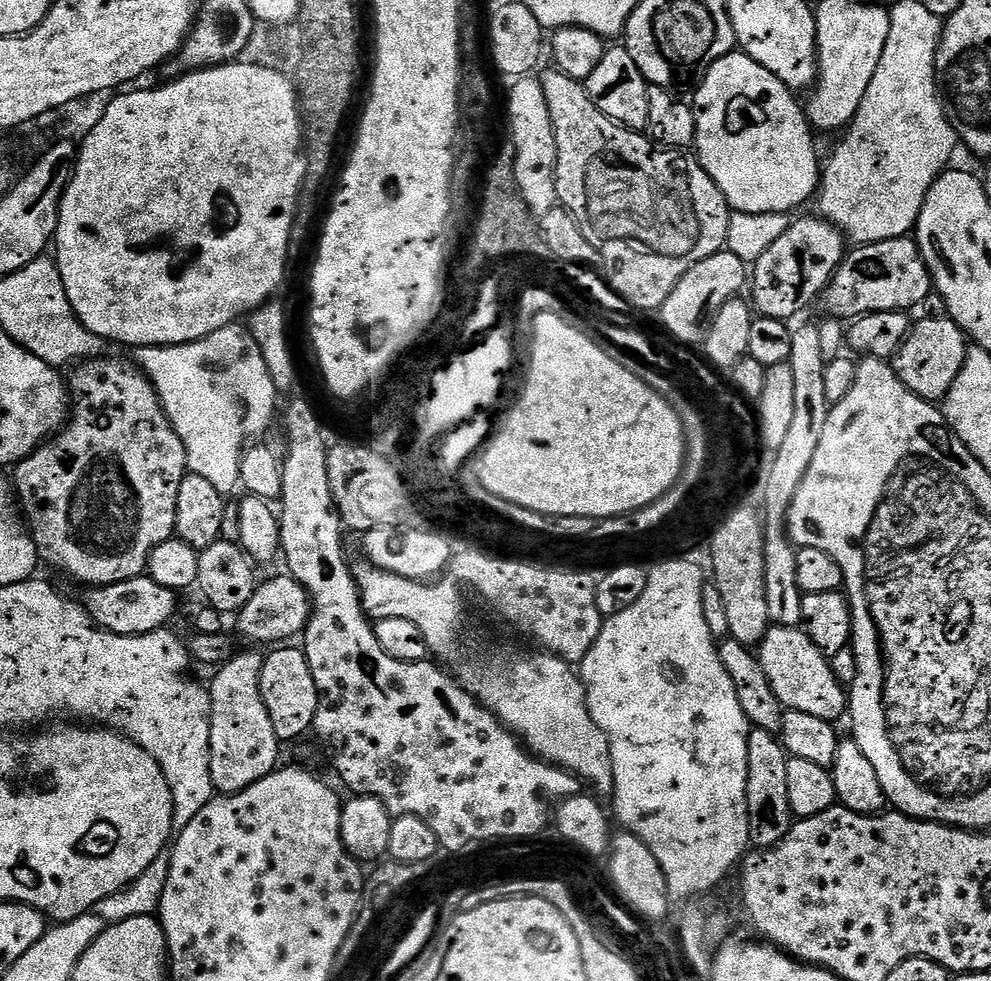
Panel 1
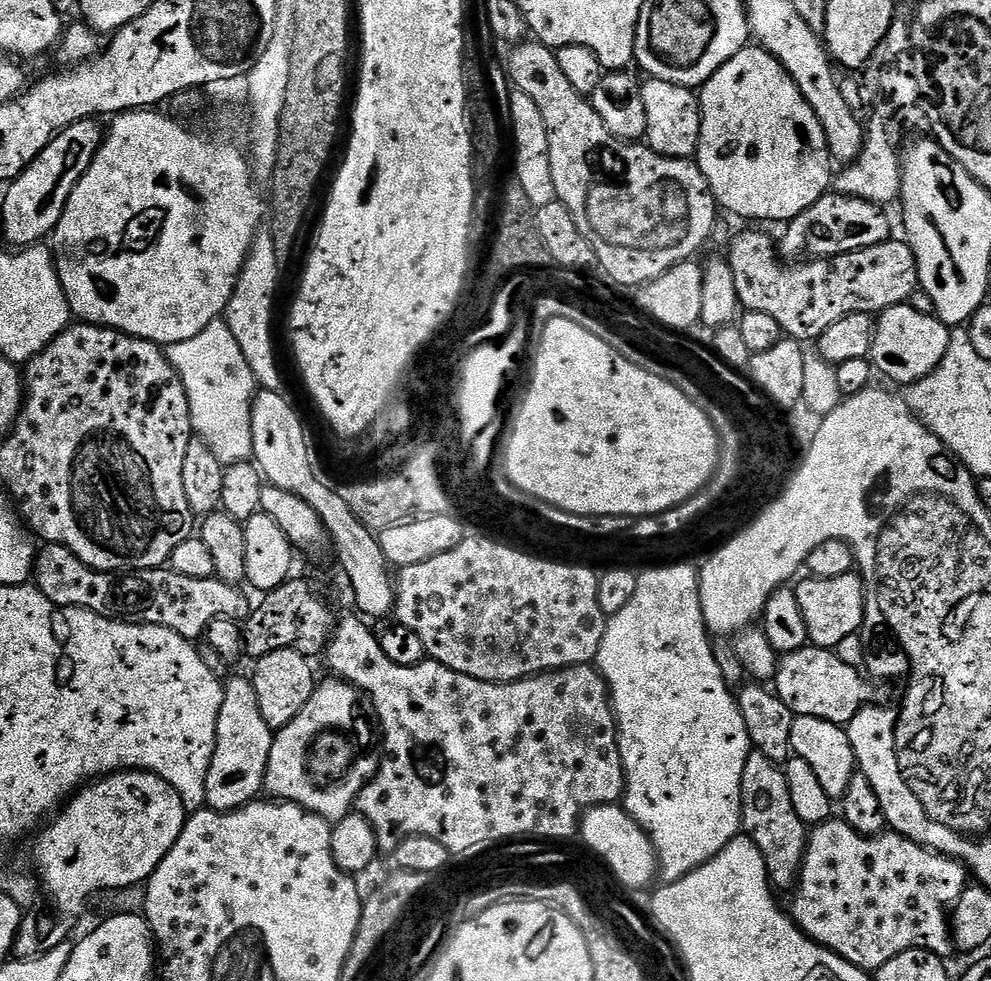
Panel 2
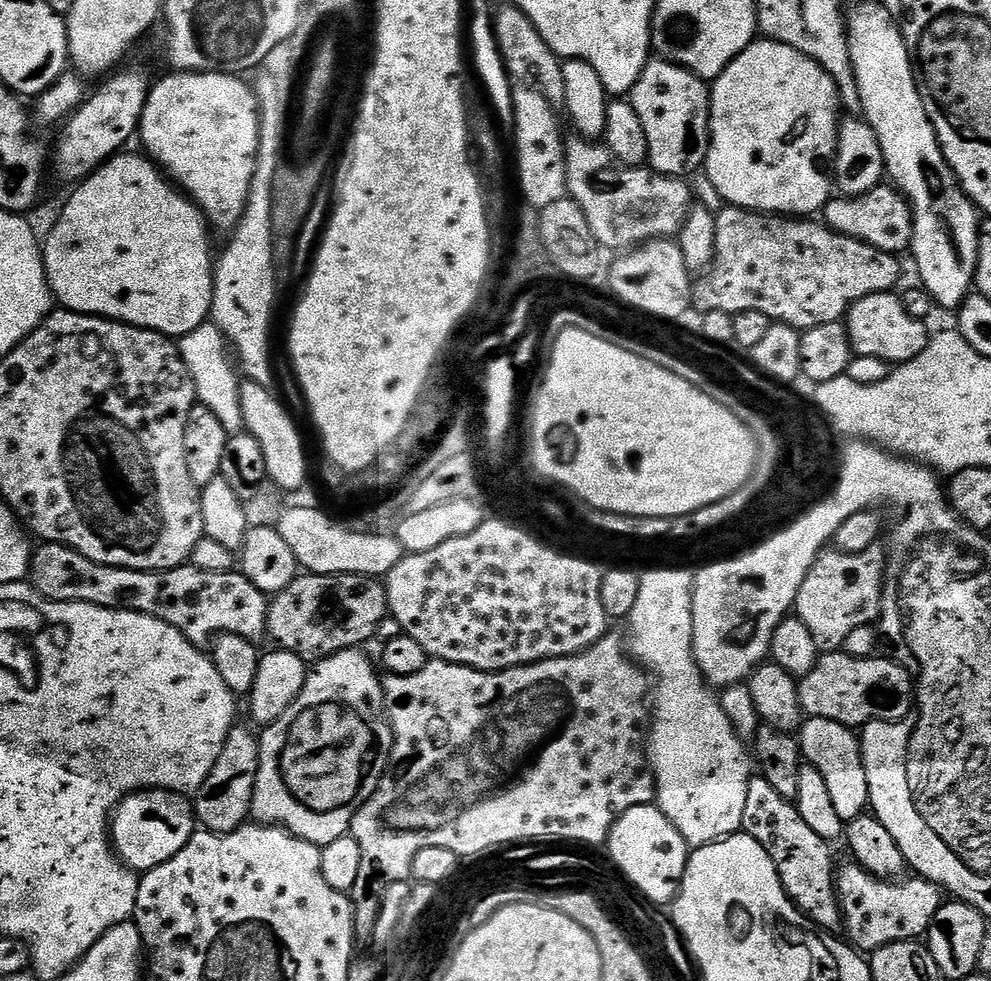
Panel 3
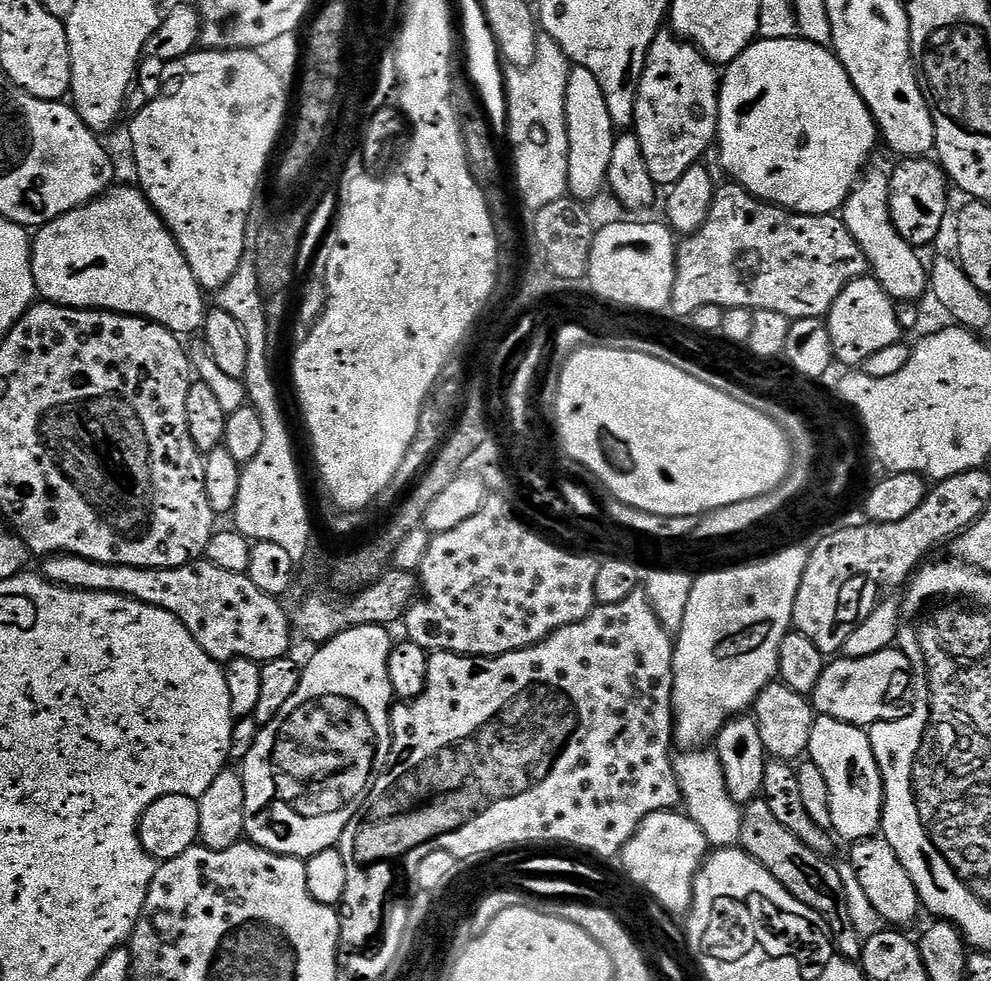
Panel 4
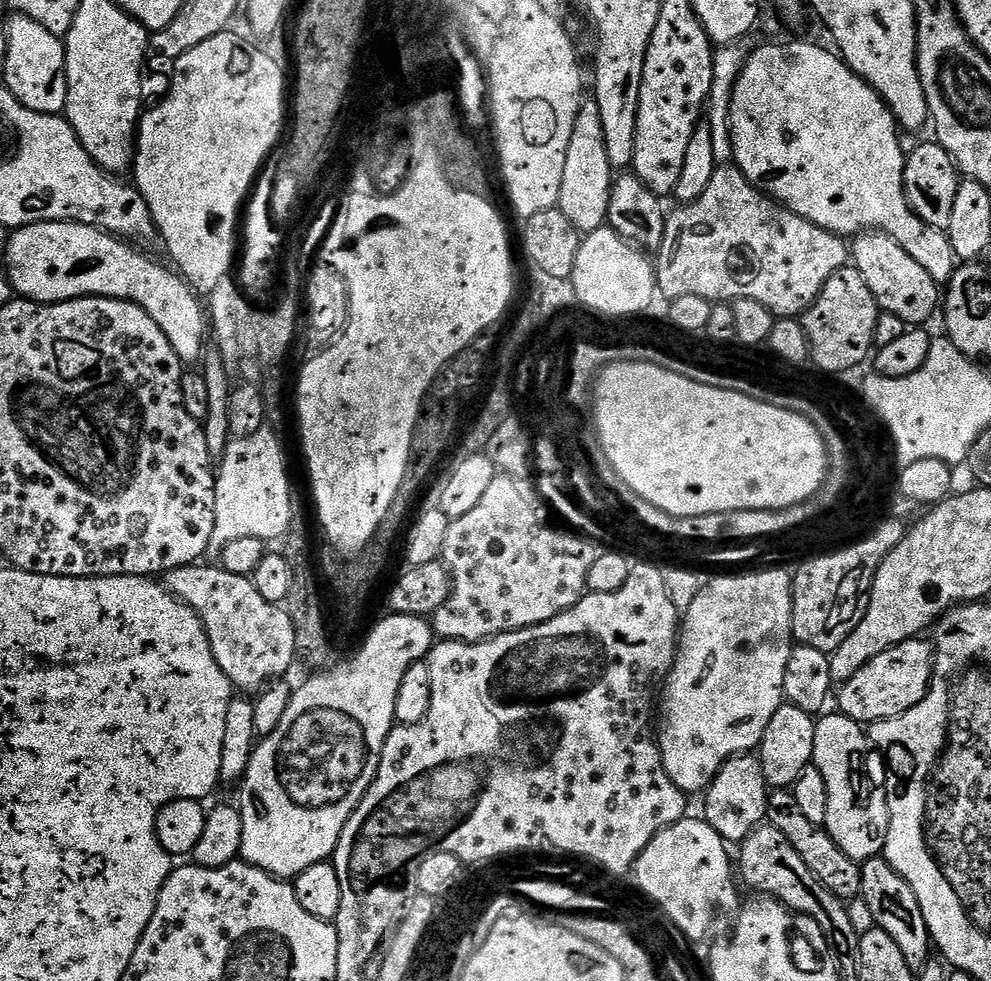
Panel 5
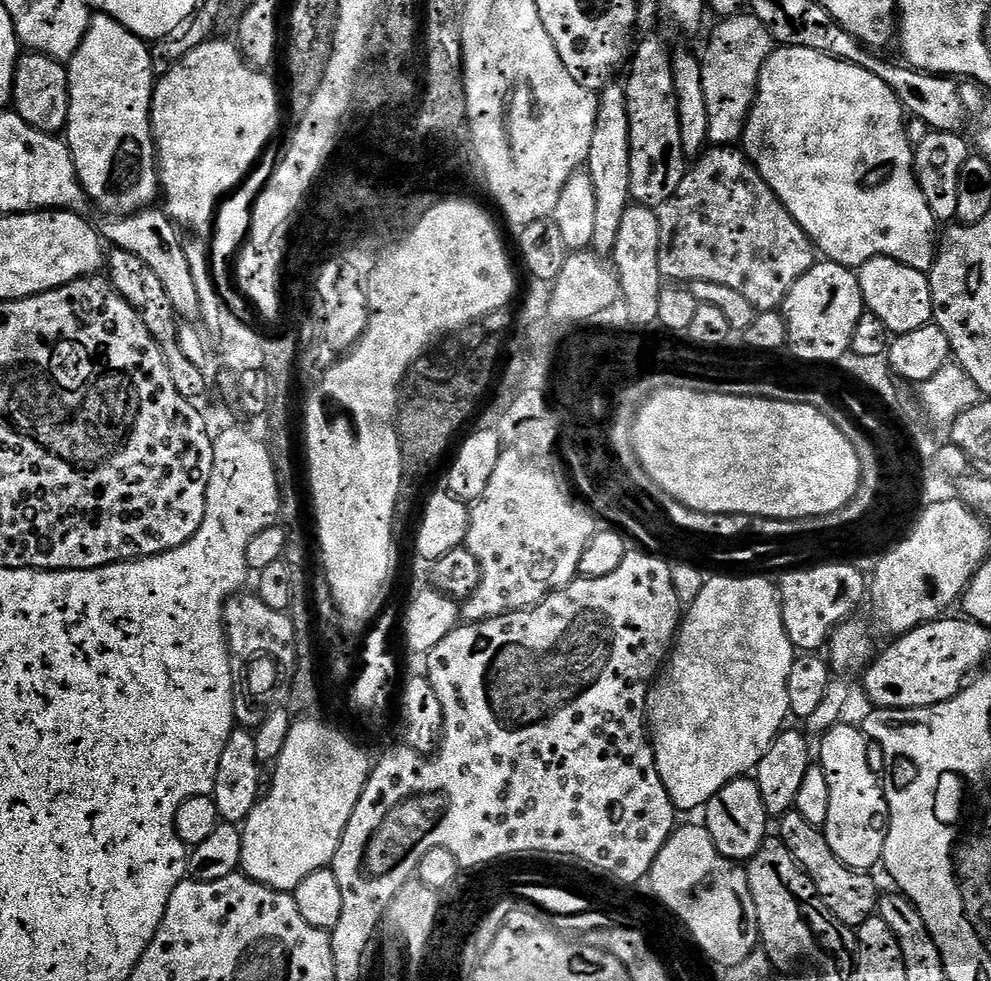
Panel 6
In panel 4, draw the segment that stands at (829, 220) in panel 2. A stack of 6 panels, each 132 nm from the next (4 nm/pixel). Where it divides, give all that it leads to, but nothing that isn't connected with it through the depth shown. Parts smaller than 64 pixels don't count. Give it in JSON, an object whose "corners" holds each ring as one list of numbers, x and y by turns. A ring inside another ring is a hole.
{"corners":[[904,158,890,172,890,218,913,248,937,243,944,219,948,216,950,181,943,168,932,158]]}

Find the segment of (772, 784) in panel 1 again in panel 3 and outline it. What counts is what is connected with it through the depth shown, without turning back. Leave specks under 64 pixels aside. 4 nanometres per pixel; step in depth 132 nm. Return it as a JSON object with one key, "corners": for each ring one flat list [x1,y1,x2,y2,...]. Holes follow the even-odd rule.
{"corners":[[759,774,753,775,751,782,748,783,746,810,742,810,742,822,744,823,743,831,748,832,750,838,758,838,758,842,762,842,762,846,766,849,766,854,770,854,774,862,774,870,778,870,778,878,796,907,812,921,817,929,833,934,839,933,844,927,844,916,840,912,840,902,836,895,837,869,834,864,832,868,832,852,828,849,831,848,829,841,818,838,818,834,814,834,814,830,806,826,802,814,798,814,795,803,782,798,782,794,774,791,774,786,770,786,770,782,766,782,766,778]]}

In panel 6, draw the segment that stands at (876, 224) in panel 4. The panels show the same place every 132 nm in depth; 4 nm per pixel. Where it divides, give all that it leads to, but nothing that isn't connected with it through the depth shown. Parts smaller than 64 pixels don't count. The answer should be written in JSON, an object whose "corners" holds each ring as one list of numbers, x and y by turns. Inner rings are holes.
{"corners":[[879,256,863,264,858,269,858,275,865,309,878,314,878,318,882,318,882,326,886,326,889,333,896,336,910,334,910,330,918,330,933,323,930,282,925,273,889,256]]}

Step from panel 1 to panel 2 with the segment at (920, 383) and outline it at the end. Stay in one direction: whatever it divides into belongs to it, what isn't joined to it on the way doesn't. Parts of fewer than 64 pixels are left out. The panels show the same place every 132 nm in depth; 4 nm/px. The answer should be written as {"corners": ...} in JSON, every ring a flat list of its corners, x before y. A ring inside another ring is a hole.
{"corners":[[906,303,890,306,875,317,875,322,870,359,873,369,886,379,901,386,917,384,946,358,946,346,950,346,952,334,949,325,943,324,936,315,918,314,918,310]]}

